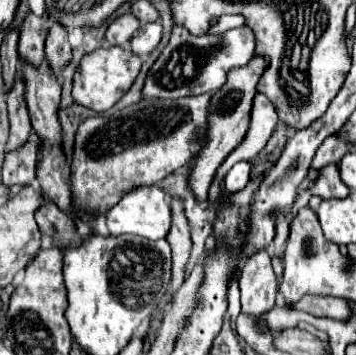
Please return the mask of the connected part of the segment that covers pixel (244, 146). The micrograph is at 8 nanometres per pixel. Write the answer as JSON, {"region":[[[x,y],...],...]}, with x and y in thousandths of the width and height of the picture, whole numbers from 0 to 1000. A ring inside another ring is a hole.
{"region":[[[722,262],[716,268],[716,285],[711,285],[711,307],[705,307],[705,346],[699,346],[699,369],[683,392],[683,403],[626,454],[626,465],[610,476],[610,499],[598,504],[593,515],[593,532],[587,532],[587,561],[593,566],[610,566],[615,549],[621,549],[621,504],[626,493],[671,454],[688,454],[705,442],[716,442],[716,431],[728,431],[739,420],[739,408],[750,403],[750,392],[761,386],[772,352],[778,352],[784,330],[778,330],[778,313],[767,301],[767,290]]]}

